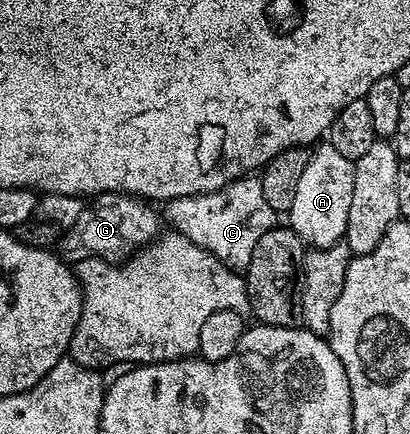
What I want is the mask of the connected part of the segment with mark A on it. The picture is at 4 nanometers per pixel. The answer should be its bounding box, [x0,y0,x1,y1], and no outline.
[286,142,355,248]

